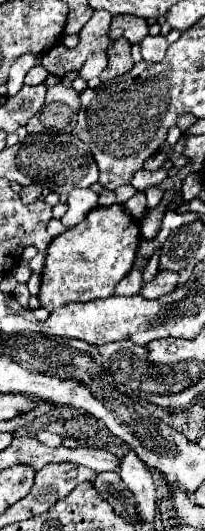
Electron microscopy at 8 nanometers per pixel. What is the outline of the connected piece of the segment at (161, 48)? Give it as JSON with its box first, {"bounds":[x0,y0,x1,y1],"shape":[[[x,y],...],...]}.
{"bounds":[140,35,168,63],"shape":[[[146,35],[146,37],[140,41],[142,57],[144,57],[144,61],[150,61],[150,63],[156,63],[156,61],[164,59],[166,49],[168,49],[168,41],[166,41],[166,37],[162,37],[162,35],[156,35],[156,37]]]}

